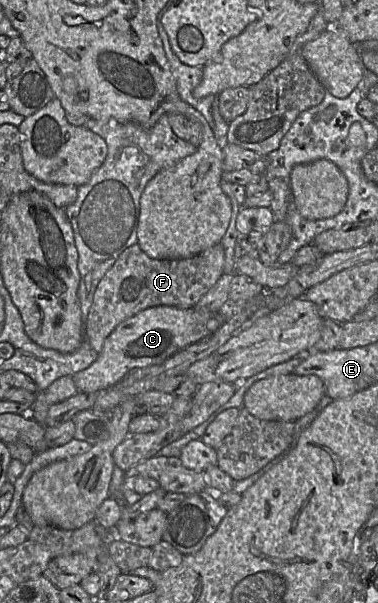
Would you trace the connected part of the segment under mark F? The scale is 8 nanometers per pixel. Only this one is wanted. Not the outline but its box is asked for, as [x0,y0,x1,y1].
[85,243,225,352]

